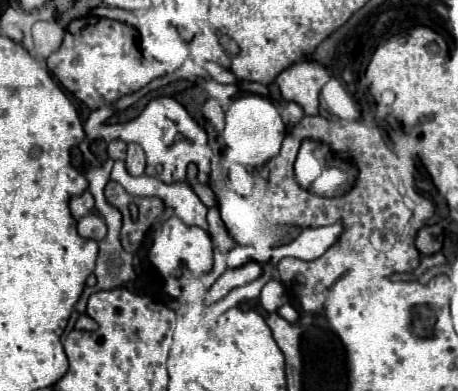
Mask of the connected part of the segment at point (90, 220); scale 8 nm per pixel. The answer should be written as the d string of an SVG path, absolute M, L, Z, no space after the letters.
M91 212L87 216L83 216L79 222L77 222L77 232L83 236L83 238L91 238L91 240L103 240L103 236L107 234L107 224L105 220Z

